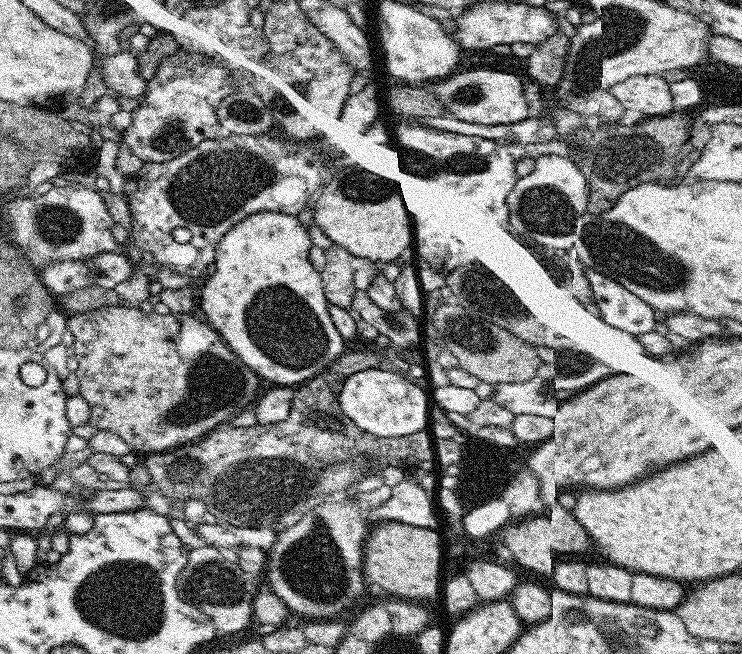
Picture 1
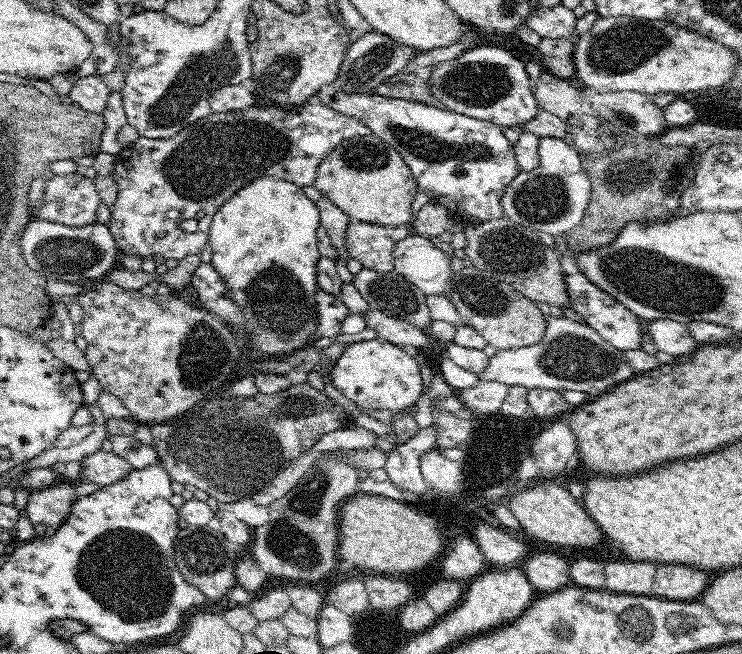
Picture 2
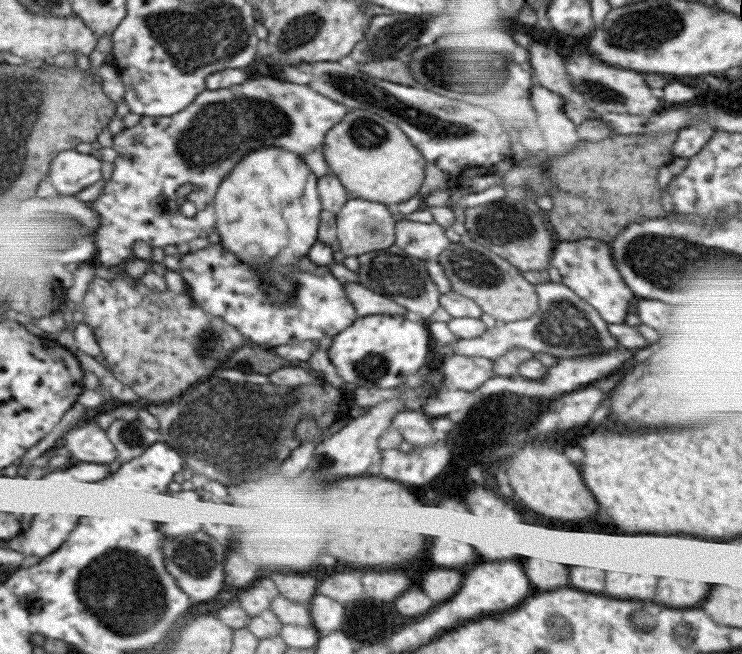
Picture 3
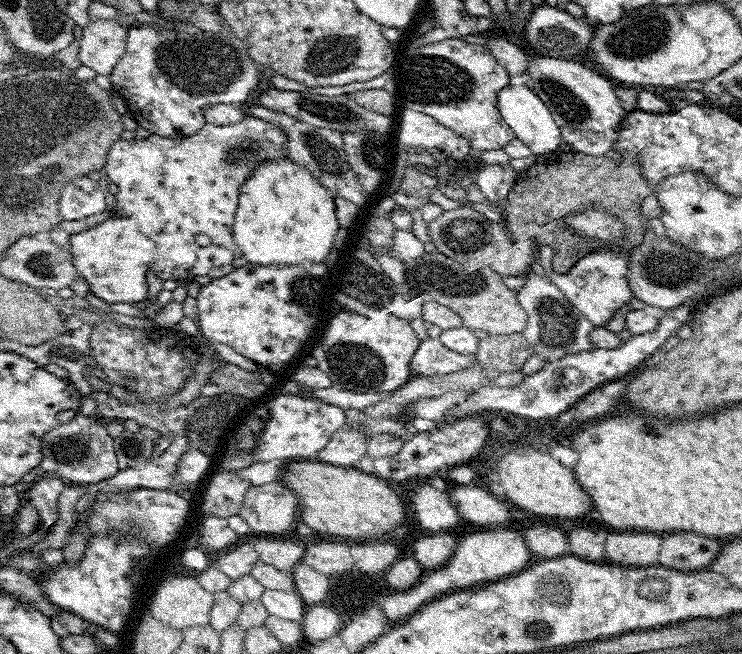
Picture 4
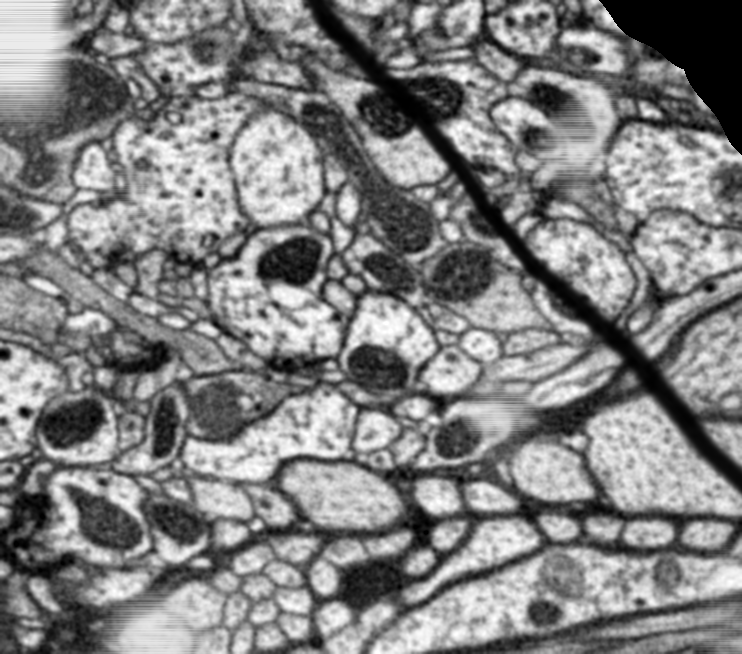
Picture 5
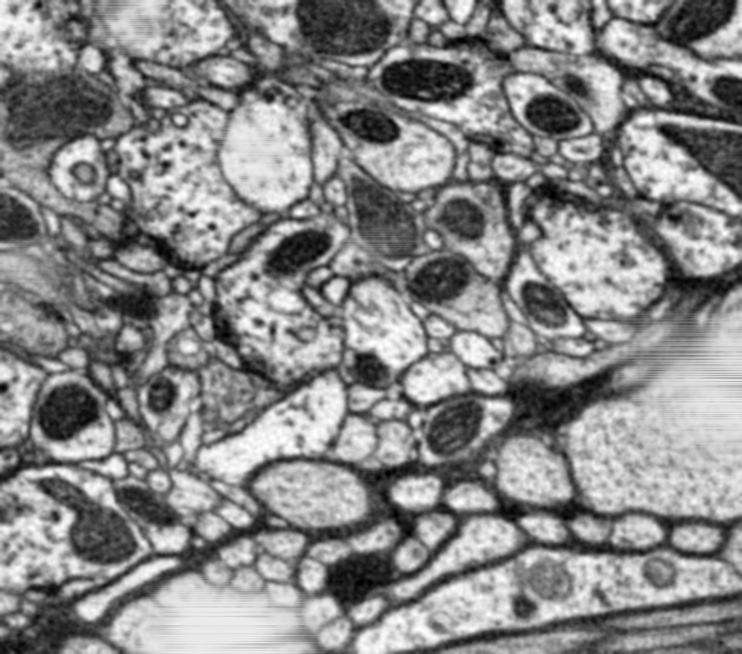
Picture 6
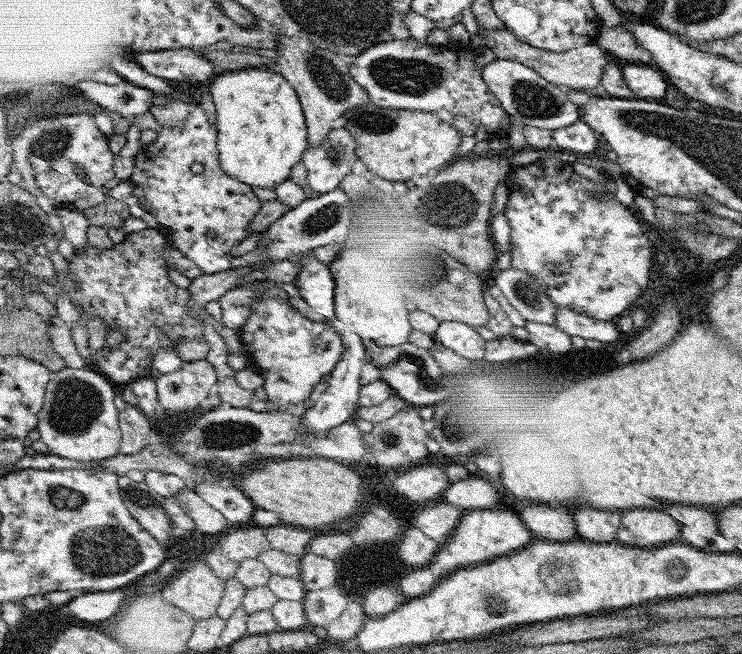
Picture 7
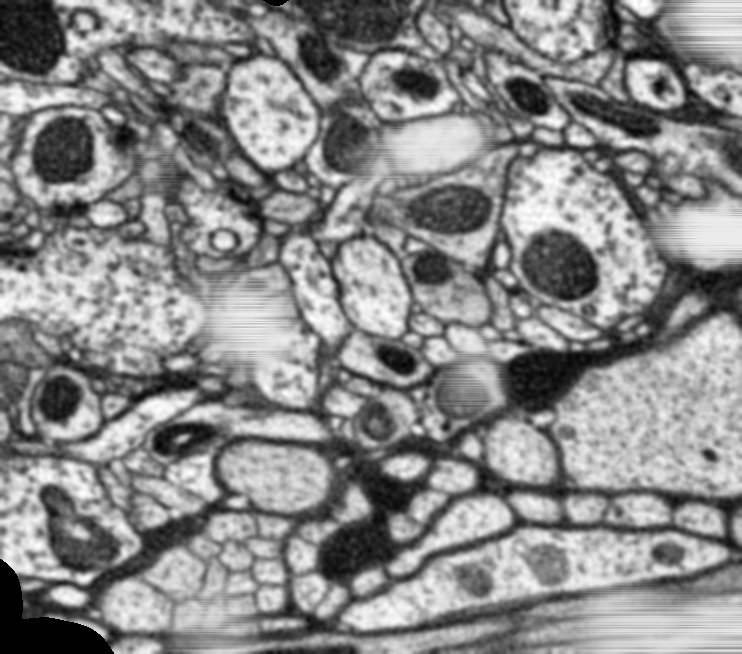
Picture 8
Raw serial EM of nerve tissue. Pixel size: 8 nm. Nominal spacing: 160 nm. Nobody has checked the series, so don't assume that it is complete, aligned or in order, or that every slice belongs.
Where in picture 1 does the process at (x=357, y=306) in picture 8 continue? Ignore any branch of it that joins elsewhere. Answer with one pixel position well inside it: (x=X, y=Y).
(x=386, y=404)

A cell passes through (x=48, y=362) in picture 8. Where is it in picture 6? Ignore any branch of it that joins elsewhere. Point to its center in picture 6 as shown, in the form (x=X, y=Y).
(x=37, y=328)

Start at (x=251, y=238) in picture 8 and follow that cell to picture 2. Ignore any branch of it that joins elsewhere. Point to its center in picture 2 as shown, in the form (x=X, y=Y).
(x=211, y=160)

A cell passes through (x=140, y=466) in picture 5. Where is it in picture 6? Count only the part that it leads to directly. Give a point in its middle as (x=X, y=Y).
(x=165, y=401)

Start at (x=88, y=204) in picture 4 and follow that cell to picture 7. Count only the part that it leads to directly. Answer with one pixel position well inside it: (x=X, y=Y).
(x=61, y=155)

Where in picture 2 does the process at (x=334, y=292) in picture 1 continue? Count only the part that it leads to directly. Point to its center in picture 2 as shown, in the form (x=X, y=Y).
(x=333, y=218)

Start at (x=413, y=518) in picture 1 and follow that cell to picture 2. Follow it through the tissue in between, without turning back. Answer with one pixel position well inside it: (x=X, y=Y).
(x=403, y=466)

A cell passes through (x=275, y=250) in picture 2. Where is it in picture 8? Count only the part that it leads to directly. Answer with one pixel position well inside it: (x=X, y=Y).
(x=268, y=110)

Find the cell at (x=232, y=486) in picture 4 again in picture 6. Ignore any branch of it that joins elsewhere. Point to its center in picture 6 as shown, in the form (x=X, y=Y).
(x=190, y=496)

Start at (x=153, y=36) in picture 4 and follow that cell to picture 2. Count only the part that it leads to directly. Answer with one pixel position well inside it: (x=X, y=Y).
(x=175, y=67)

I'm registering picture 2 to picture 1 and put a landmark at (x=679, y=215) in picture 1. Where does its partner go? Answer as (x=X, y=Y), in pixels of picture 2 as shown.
(x=680, y=236)

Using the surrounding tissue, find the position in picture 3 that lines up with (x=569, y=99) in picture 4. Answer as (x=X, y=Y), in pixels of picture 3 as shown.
(x=592, y=85)

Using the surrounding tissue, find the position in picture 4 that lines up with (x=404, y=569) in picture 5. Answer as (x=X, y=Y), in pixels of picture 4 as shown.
(x=386, y=566)

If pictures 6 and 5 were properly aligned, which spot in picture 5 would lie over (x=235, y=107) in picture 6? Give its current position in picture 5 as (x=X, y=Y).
(x=248, y=96)

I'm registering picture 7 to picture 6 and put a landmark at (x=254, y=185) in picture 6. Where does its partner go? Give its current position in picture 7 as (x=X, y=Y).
(x=244, y=179)

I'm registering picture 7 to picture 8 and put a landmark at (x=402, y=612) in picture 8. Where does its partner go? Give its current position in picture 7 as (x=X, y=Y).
(x=412, y=618)

